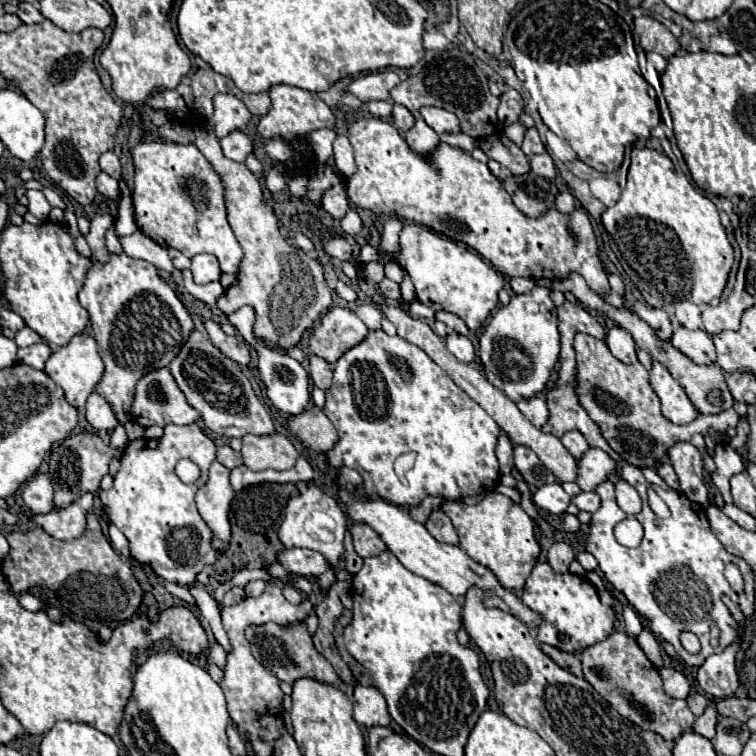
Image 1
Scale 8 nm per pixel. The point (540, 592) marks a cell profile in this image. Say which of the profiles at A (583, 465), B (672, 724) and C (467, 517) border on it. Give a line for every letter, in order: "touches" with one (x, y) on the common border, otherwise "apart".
A: apart
B: touches (598, 642)
C: touches (528, 577)

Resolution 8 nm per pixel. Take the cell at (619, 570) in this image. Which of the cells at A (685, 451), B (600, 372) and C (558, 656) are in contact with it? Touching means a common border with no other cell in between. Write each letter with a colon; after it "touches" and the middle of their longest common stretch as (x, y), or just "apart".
A: touches (691, 500)
B: touches (631, 464)
C: apart

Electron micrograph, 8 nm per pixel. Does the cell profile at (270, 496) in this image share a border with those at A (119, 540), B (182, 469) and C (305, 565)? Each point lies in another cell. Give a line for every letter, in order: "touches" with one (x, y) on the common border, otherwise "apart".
A: apart
B: apart
C: touches (278, 554)

